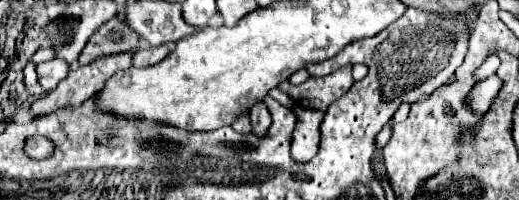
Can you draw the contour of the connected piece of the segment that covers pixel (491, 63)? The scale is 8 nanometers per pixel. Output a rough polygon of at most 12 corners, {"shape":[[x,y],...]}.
{"shape":[[490,55],[475,71],[479,80],[496,73],[500,65],[497,55]]}

